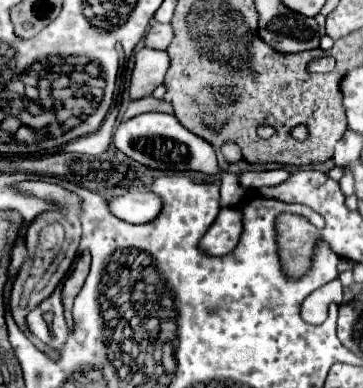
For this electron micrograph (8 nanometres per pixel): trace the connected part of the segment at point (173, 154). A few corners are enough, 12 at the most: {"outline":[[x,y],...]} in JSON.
{"outline":[[172,114],[124,120],[114,144],[158,170],[220,172]]}

